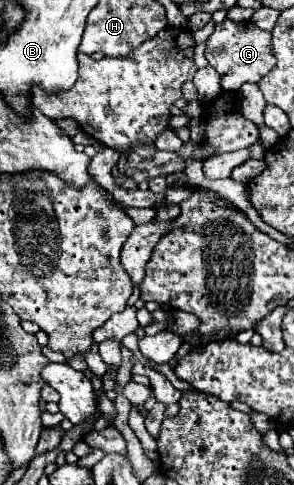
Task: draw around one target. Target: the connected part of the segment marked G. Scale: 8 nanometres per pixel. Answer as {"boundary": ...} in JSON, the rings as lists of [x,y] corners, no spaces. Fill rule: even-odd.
{"boundary":[[[230,19],[216,25],[214,33],[208,37],[206,59],[208,65],[220,73],[220,85],[224,91],[238,91],[246,81],[258,83],[276,65],[276,57],[272,55],[272,35],[258,29],[252,21],[234,23]]]}

